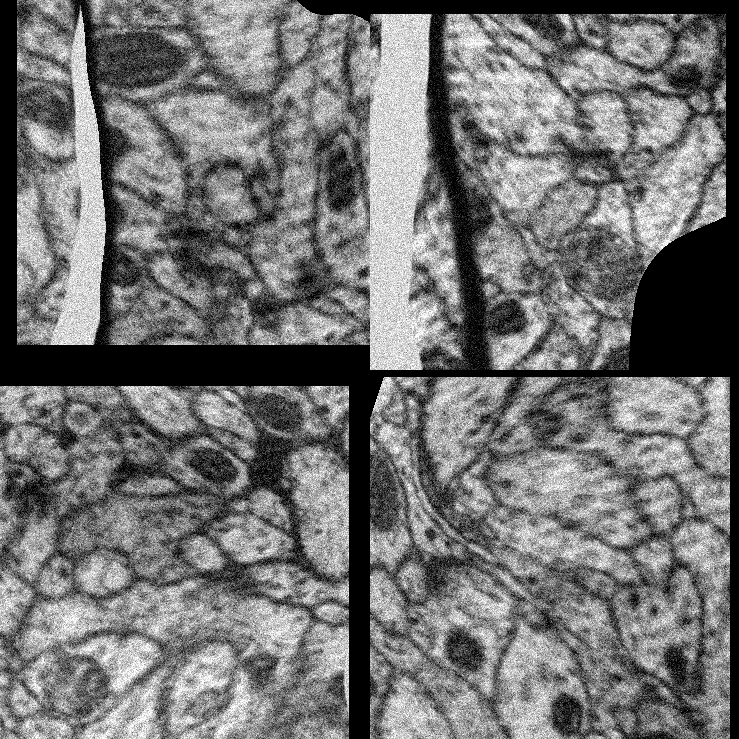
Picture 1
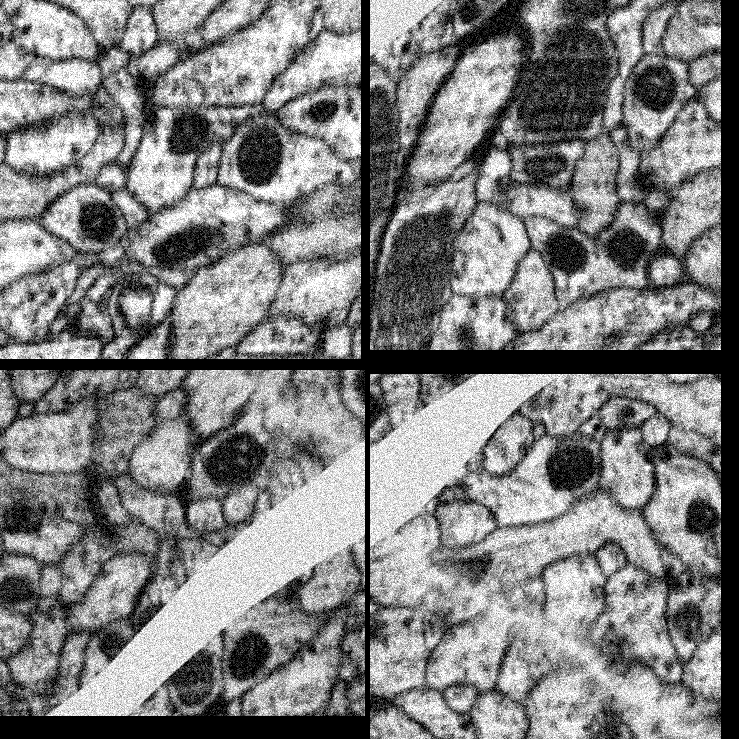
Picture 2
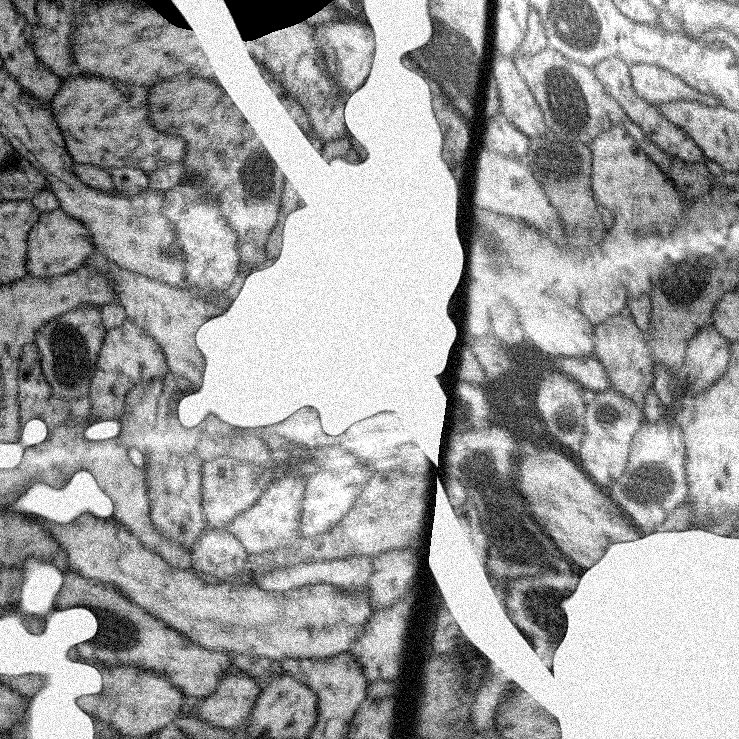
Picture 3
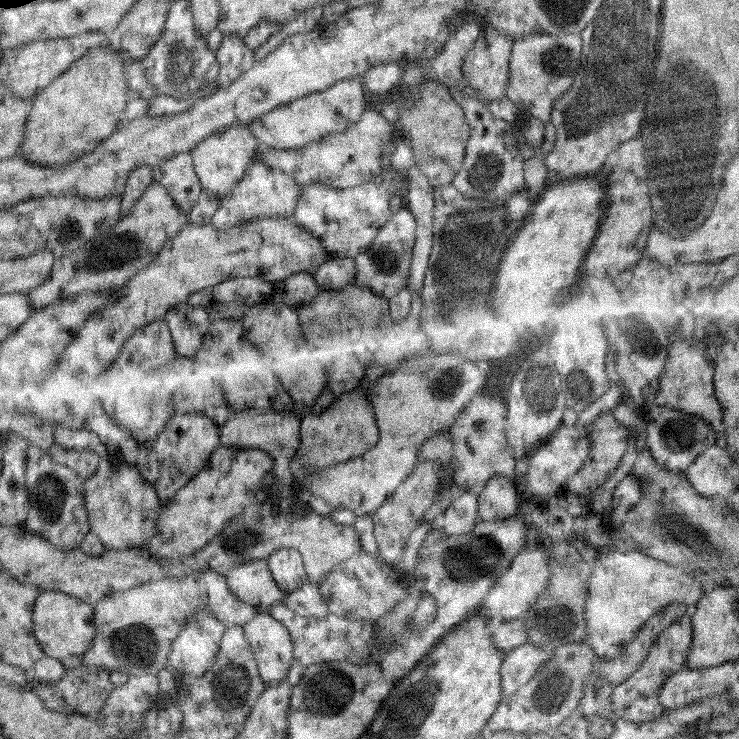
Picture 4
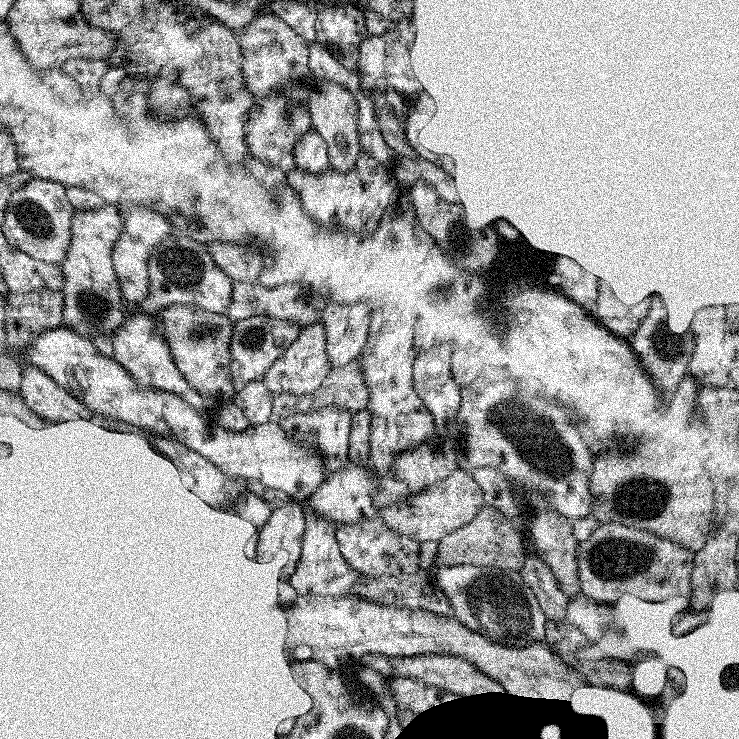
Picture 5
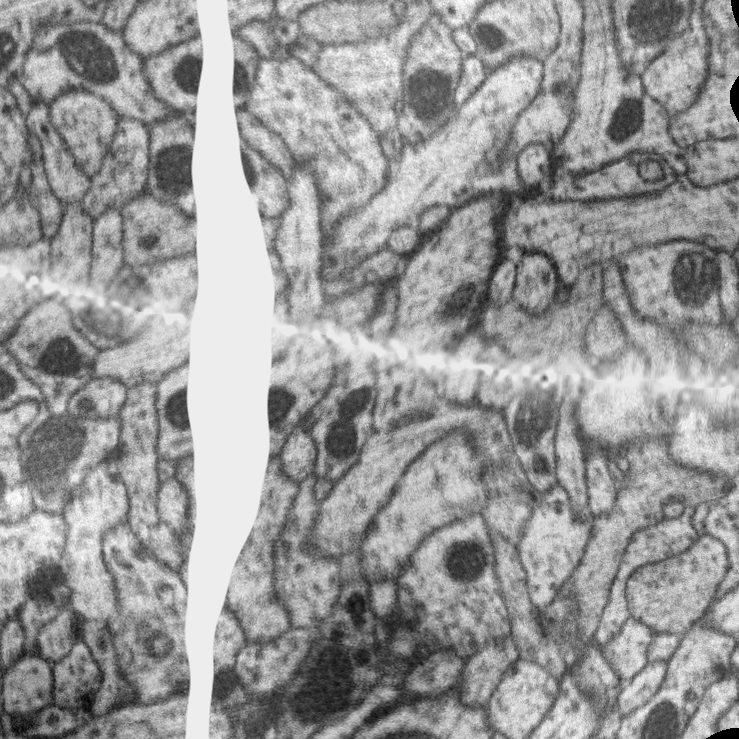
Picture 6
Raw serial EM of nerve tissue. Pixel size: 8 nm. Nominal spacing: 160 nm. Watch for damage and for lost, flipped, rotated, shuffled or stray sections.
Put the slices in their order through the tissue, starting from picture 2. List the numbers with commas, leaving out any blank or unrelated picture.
2, 4, 3, 5, 1, 6

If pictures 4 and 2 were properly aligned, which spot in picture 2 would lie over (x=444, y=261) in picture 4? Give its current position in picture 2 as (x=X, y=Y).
(x=601, y=81)

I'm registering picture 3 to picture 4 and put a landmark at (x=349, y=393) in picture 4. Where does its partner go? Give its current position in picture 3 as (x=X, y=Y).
(x=363, y=443)

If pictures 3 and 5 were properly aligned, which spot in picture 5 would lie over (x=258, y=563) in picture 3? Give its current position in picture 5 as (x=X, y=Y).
(x=279, y=399)

